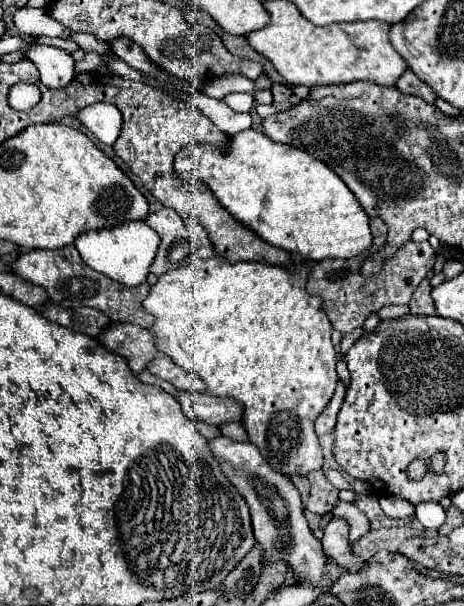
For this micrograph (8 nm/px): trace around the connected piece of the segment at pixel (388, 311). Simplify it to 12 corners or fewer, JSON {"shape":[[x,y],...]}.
{"shape":[[385,306],[379,310],[381,320],[409,314],[409,306]]}

